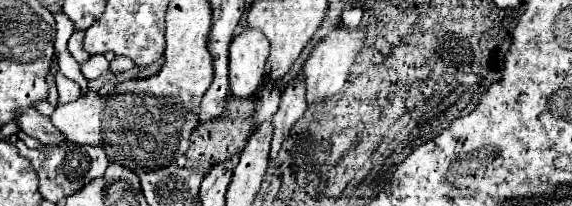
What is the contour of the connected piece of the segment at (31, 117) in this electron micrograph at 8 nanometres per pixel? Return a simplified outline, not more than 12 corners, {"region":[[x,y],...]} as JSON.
{"region":[[34,108],[18,118],[22,132],[44,144],[60,144],[64,134]]}

